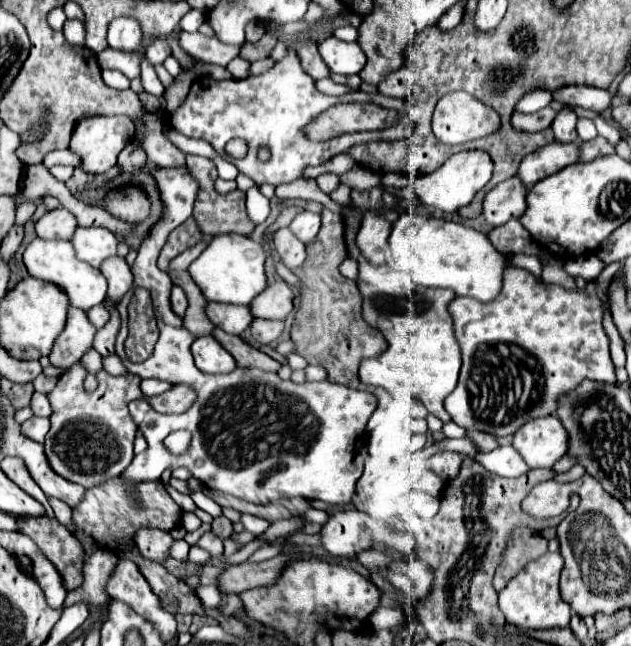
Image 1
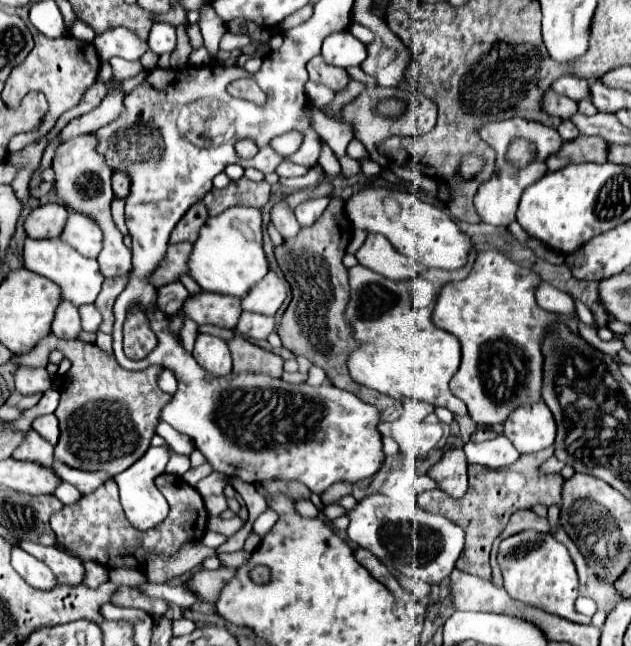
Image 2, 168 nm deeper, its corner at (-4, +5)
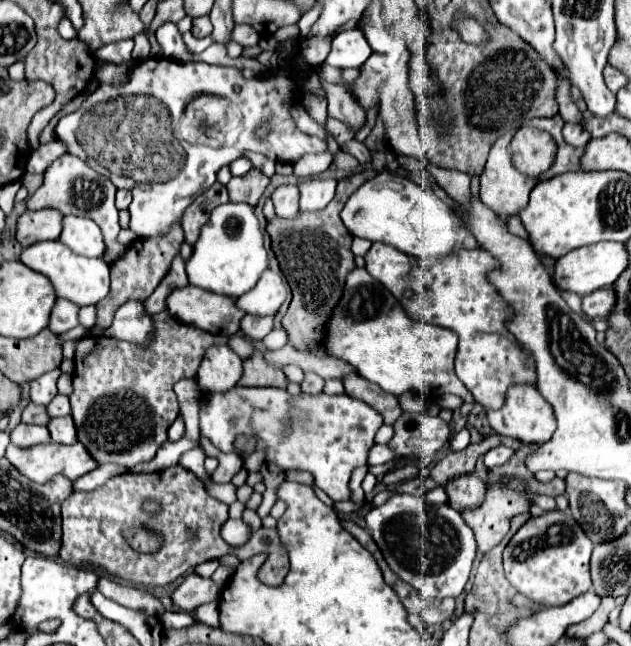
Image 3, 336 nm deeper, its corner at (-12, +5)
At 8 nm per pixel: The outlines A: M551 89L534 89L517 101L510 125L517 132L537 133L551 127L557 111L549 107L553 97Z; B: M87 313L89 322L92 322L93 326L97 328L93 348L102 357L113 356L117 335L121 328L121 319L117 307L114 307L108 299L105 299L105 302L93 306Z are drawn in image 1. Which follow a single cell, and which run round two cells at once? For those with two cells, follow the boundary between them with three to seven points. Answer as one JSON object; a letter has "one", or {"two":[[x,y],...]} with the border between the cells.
{"A":{"two":[[548,107],[546,106],[533,112],[513,112]]},"B":{"two":[[103,303],[109,312],[109,319],[97,329]]}}

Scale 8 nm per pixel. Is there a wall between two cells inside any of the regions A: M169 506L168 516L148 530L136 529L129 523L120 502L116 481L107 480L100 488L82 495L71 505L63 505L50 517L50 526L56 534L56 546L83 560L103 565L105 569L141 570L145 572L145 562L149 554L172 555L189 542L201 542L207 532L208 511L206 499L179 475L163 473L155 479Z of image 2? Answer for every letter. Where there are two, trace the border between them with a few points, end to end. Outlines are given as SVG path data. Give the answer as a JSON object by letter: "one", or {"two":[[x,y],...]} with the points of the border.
{"A":"one"}

